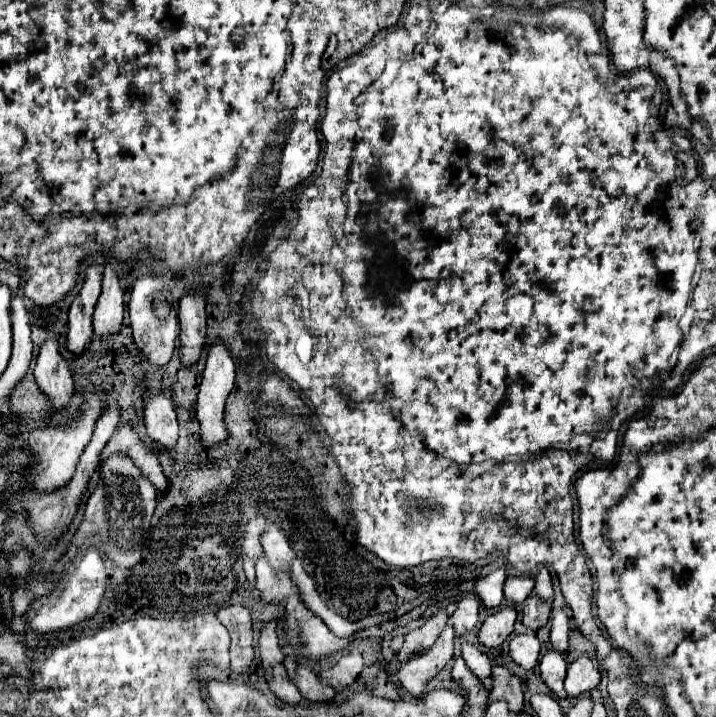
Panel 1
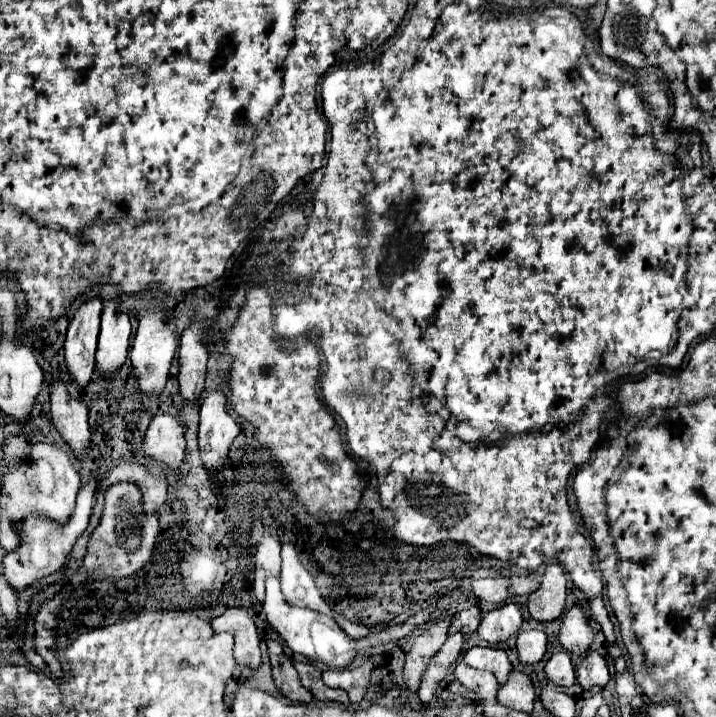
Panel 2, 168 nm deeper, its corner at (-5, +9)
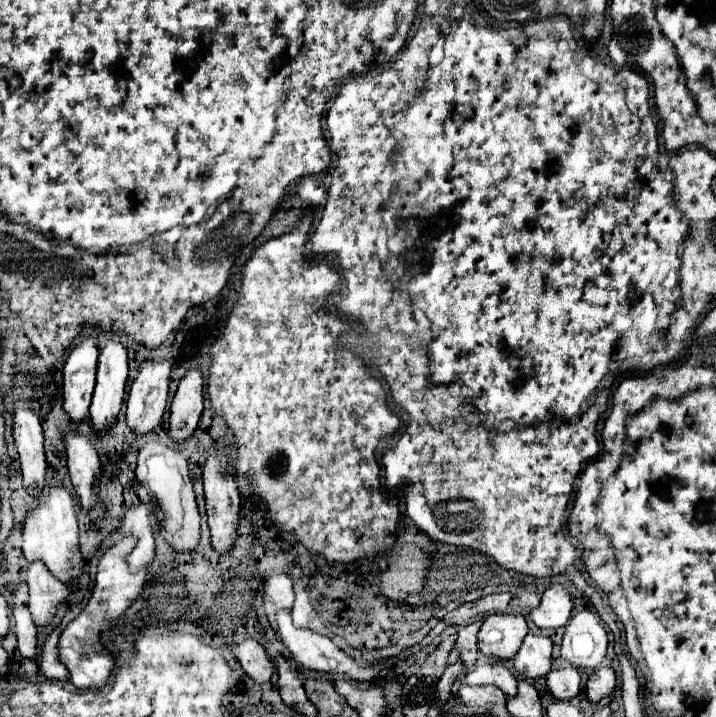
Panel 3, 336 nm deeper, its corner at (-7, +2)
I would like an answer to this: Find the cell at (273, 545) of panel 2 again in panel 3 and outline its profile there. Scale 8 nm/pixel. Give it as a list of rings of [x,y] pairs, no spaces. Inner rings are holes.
[[[273,573],[267,583],[265,583],[265,595],[263,595],[263,605],[265,613],[271,621],[271,627],[275,629],[275,609],[285,607],[291,609],[293,605],[293,581],[287,573]]]

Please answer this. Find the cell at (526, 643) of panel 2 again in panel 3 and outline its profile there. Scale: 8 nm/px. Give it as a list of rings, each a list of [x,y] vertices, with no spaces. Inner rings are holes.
[[[527,635],[521,649],[517,651],[513,665],[523,677],[537,679],[551,671],[551,639],[545,635]]]

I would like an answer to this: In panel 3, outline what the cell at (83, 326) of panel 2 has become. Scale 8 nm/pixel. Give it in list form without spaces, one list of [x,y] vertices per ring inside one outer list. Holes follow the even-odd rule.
[[[81,337],[81,343],[71,349],[63,365],[63,409],[75,423],[85,419],[89,413],[97,353],[95,337]]]

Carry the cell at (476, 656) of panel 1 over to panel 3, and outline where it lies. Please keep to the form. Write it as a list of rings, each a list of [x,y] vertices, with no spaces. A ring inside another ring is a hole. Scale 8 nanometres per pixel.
[[[489,661],[489,663],[481,663],[473,669],[469,669],[467,675],[463,677],[463,683],[467,683],[467,685],[495,685],[507,697],[513,697],[517,693],[517,679],[505,667],[503,661]]]

